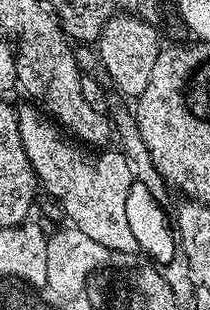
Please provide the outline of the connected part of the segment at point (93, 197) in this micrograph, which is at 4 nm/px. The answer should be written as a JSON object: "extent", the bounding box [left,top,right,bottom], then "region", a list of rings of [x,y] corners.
{"extent":[17,104,134,250],"region":[[[25,104],[17,106],[20,137],[41,188],[62,204],[71,226],[102,244],[105,250],[133,250],[134,236],[126,222],[126,204],[134,176],[126,158],[118,151],[91,151],[75,143],[37,104]]]}

